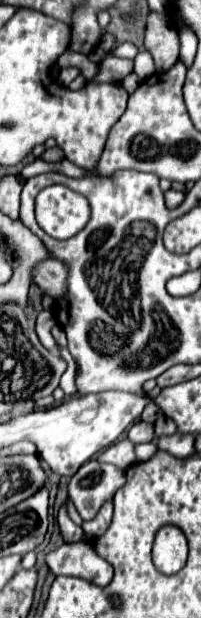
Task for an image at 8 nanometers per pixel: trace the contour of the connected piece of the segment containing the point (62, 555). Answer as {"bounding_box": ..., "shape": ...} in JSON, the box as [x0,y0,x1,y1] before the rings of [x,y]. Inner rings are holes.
{"bounding_box":[46,537,112,585],"shape":[[[84,537],[80,541],[84,549],[78,549],[78,543],[68,543],[50,551],[46,555],[46,565],[54,575],[74,575],[84,577],[96,585],[108,585],[112,581],[112,565],[108,565],[96,555],[94,549],[90,549],[88,539],[90,537]]]}

